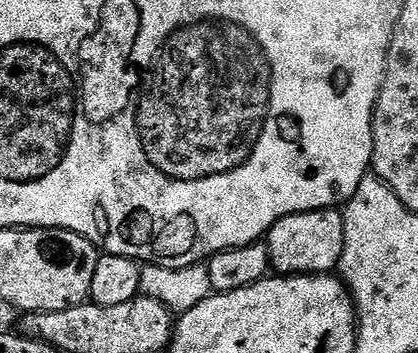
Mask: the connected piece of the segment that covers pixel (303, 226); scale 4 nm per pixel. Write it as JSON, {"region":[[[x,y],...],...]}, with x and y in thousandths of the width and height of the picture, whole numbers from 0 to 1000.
{"region":[[[811,595],[734,598],[675,615],[636,669],[641,742],[663,782],[782,779],[813,754],[823,703],[823,615]]]}

